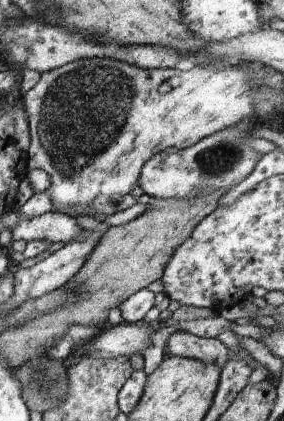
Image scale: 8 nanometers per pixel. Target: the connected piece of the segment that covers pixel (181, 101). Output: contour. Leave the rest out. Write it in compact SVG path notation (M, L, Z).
M95 57L92 59L79 59L79 61L71 61L66 65L45 71L41 74L41 79L37 81L37 85L30 91L24 92L23 105L27 115L30 130L30 145L27 152L29 154L28 168L42 168L47 172L51 184L47 189L47 194L55 207L55 213L76 217L75 215L83 215L97 219L98 215L110 216L120 211L123 197L129 195L135 186L139 185L139 175L141 169L157 153L163 153L167 149L187 149L195 145L197 141L201 141L205 137L213 133L222 131L231 125L237 125L239 121L254 120L255 98L254 91L251 88L251 77L247 67L242 63L234 63L222 59L211 61L209 64L192 65L188 67L178 68L160 68L160 69L142 69L137 65L129 65L109 57Z

